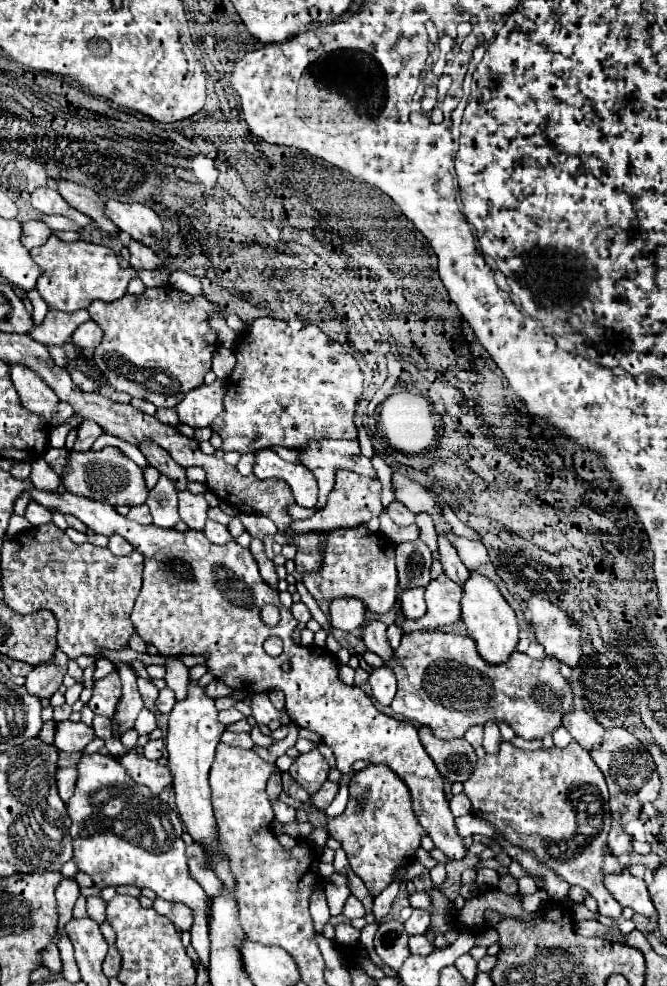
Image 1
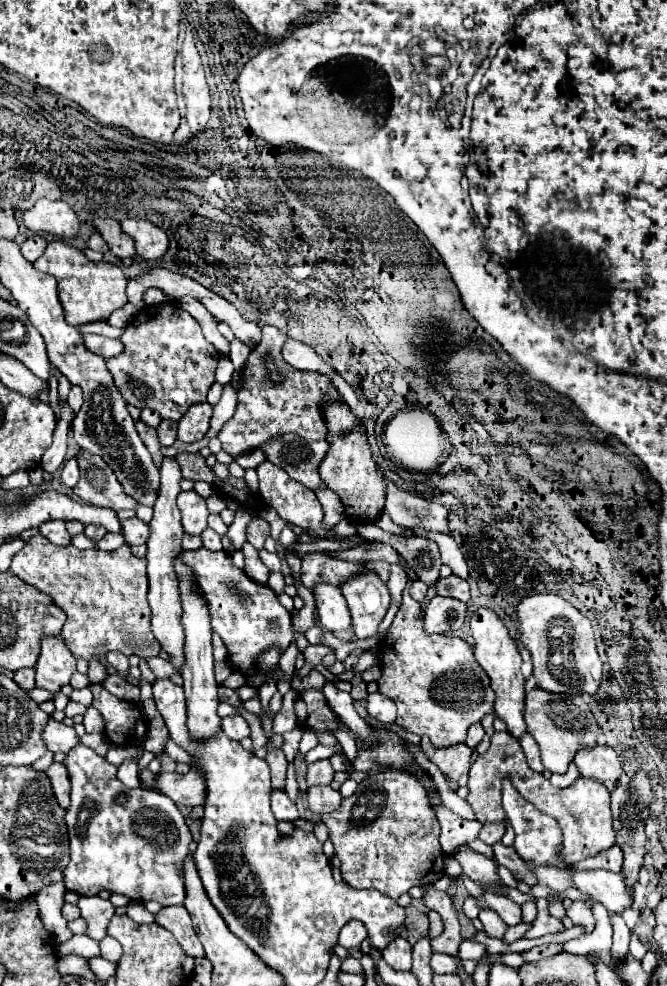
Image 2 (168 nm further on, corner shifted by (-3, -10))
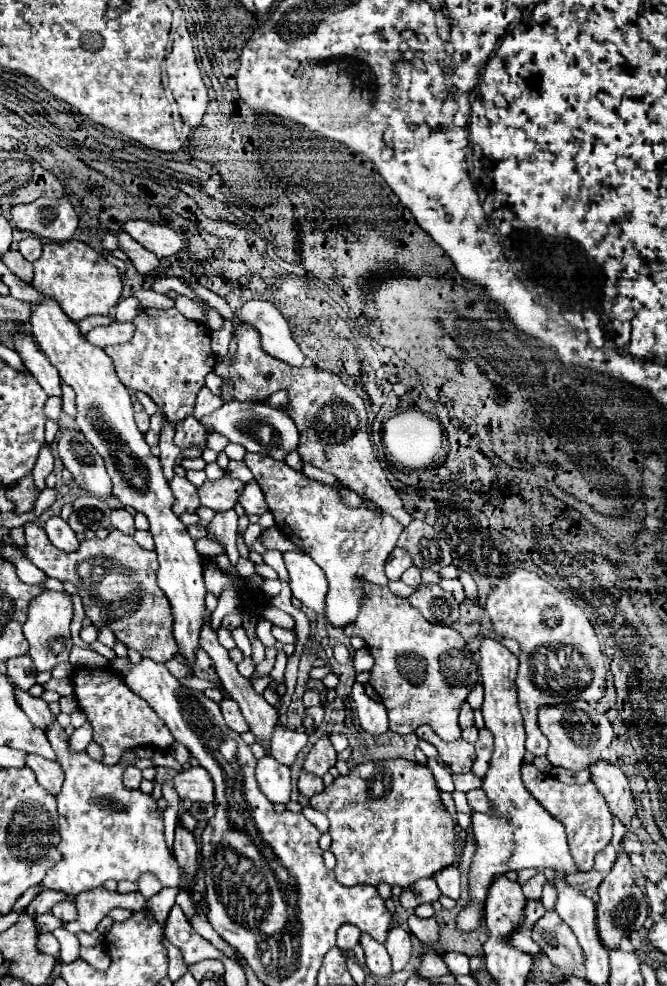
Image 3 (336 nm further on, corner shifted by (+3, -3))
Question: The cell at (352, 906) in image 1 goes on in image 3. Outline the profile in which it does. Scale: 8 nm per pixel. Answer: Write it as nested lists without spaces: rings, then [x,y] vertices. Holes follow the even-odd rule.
[[[342,925],[338,929],[338,947],[344,951],[352,951],[354,945],[360,941],[360,929],[356,929],[354,925]]]

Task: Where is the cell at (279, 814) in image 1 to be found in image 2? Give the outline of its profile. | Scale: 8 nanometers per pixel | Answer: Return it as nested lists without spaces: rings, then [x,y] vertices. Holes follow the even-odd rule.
[[[272,790],[270,802],[272,802],[272,812],[274,812],[276,820],[292,820],[294,822],[298,818],[296,804],[288,798],[288,794],[284,790]]]

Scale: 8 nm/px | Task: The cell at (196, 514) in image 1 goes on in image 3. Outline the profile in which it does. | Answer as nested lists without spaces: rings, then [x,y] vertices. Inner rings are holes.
[[[174,477],[170,481],[170,489],[176,497],[174,501],[174,513],[180,517],[184,513],[196,513],[200,507],[200,499],[198,499],[198,489],[184,477]]]

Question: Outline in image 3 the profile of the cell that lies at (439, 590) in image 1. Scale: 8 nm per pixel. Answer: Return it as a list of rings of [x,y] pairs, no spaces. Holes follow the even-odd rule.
[[[426,585],[420,587],[416,593],[408,597],[408,601],[424,615],[430,623],[440,625],[452,625],[460,615],[460,605],[452,597],[452,593],[442,591],[438,585]]]

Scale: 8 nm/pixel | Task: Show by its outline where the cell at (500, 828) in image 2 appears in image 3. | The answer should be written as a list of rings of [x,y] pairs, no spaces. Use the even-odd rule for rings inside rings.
[[[484,637],[480,641],[480,677],[484,685],[484,703],[482,703],[482,715],[486,727],[494,733],[494,755],[490,761],[490,769],[484,777],[484,791],[488,799],[494,803],[494,817],[485,813],[475,812],[471,818],[472,833],[478,841],[478,851],[474,853],[472,865],[470,865],[470,889],[472,889],[472,907],[460,911],[456,923],[462,931],[472,931],[480,923],[480,915],[484,909],[486,889],[490,887],[492,879],[500,873],[506,873],[510,869],[520,871],[526,867],[532,867],[536,871],[554,869],[558,873],[580,873],[576,869],[576,863],[572,861],[572,855],[568,851],[564,825],[556,821],[524,787],[520,779],[520,765],[524,761],[524,725],[522,715],[516,701],[516,669],[518,669],[518,657],[510,653],[500,641]]]

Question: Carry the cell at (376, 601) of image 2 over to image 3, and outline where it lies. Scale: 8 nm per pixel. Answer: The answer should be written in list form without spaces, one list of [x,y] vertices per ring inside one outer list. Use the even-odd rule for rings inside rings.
[[[246,453],[244,463],[254,473],[254,479],[266,497],[276,525],[326,573],[330,583],[326,595],[328,621],[336,627],[346,627],[360,611],[364,599],[362,587],[366,583],[388,585],[384,561],[394,551],[396,539],[404,527],[394,517],[384,515],[372,501],[364,501],[364,505],[358,509],[346,507],[340,501],[336,489],[326,487],[268,455]]]

